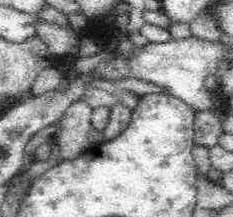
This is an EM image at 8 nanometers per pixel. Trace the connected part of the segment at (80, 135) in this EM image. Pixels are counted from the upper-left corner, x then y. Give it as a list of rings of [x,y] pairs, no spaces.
[[[82,97],[74,102],[60,119],[61,128],[53,137],[63,160],[85,155],[90,150],[88,130],[92,110],[91,105]]]

